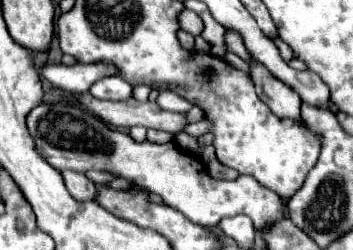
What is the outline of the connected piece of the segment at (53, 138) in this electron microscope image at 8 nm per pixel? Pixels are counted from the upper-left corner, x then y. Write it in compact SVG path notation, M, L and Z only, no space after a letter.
M40 104L36 108L32 108L32 112L26 116L26 126L30 136L36 140L36 150L38 154L56 170L74 170L74 172L88 172L88 170L106 170L112 172L120 178L128 178L134 182L134 186L144 188L152 194L162 196L164 204L180 210L188 220L192 220L194 224L200 226L216 226L224 216L236 216L236 214L246 214L252 218L256 228L268 228L272 222L284 218L284 204L282 200L268 188L260 186L256 180L252 180L250 176L238 176L236 180L212 180L206 172L202 162L190 154L190 152L180 152L180 148L176 144L152 144L152 142L134 142L128 134L118 132L108 128L102 120L98 120L96 116L80 110L80 108L72 108L72 106L62 106L62 104Z

